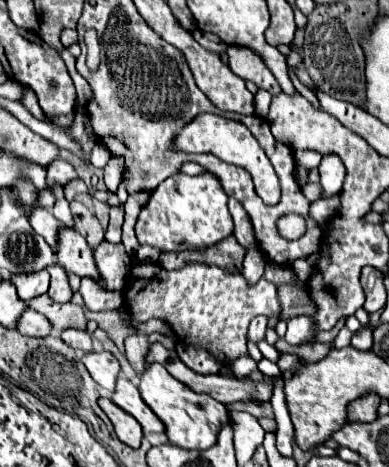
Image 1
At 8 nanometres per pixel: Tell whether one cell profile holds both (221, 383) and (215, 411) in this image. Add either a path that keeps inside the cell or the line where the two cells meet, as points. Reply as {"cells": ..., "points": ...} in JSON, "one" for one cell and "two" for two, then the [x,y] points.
{"cells":"two","points":[[168,371],[171,376],[185,384],[186,387],[191,388],[193,392],[209,395],[211,398],[221,402],[221,404],[226,405]]}

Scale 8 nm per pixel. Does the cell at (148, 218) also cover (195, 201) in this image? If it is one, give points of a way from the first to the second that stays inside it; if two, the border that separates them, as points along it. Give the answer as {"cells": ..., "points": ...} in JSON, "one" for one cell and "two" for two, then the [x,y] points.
{"cells":"one","points":[[194,200]]}

